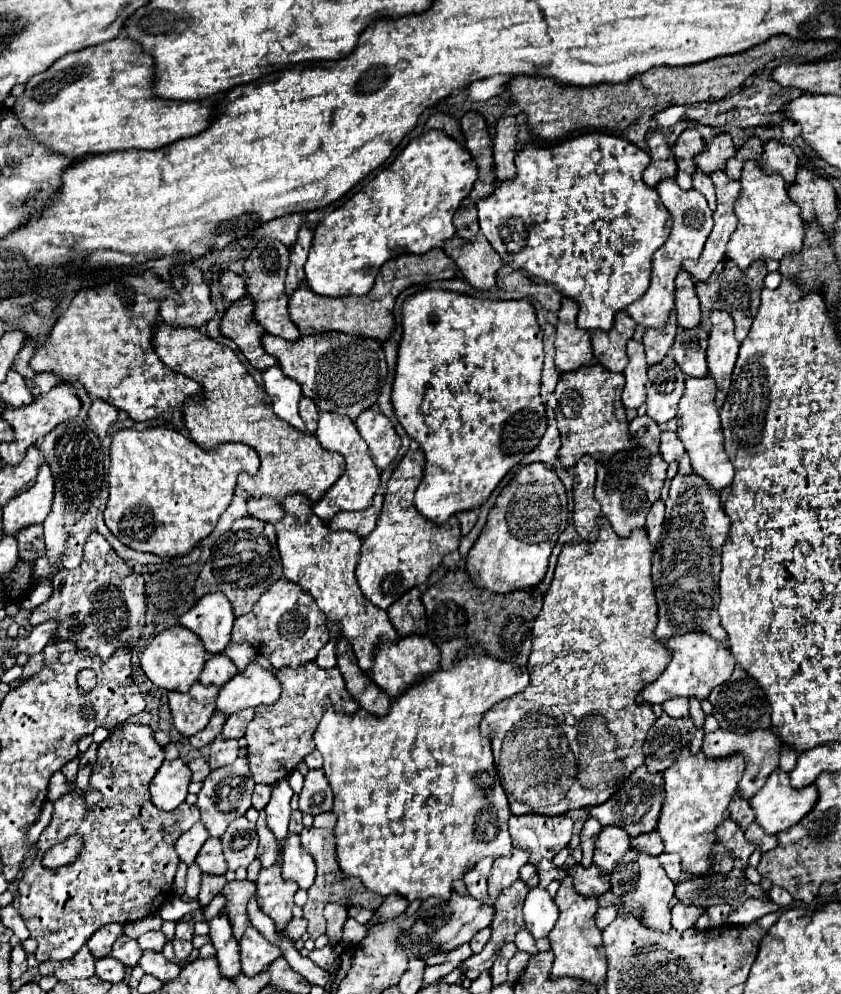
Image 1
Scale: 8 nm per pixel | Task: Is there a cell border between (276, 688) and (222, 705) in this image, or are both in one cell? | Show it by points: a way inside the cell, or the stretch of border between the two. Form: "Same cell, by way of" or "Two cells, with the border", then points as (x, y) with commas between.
Same cell, by way of (250, 684)

